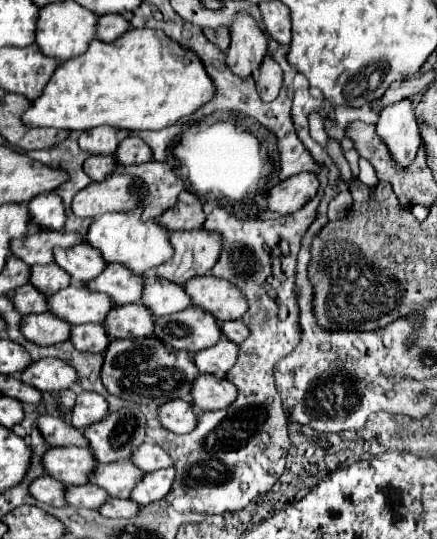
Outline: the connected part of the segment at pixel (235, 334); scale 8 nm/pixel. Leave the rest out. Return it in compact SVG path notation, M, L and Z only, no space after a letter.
M237 319L237 321L227 321L227 323L221 323L221 333L229 339L229 341L233 341L233 343L241 343L241 341L245 341L245 337L249 335L249 329L245 327L245 325L241 325L241 321Z

